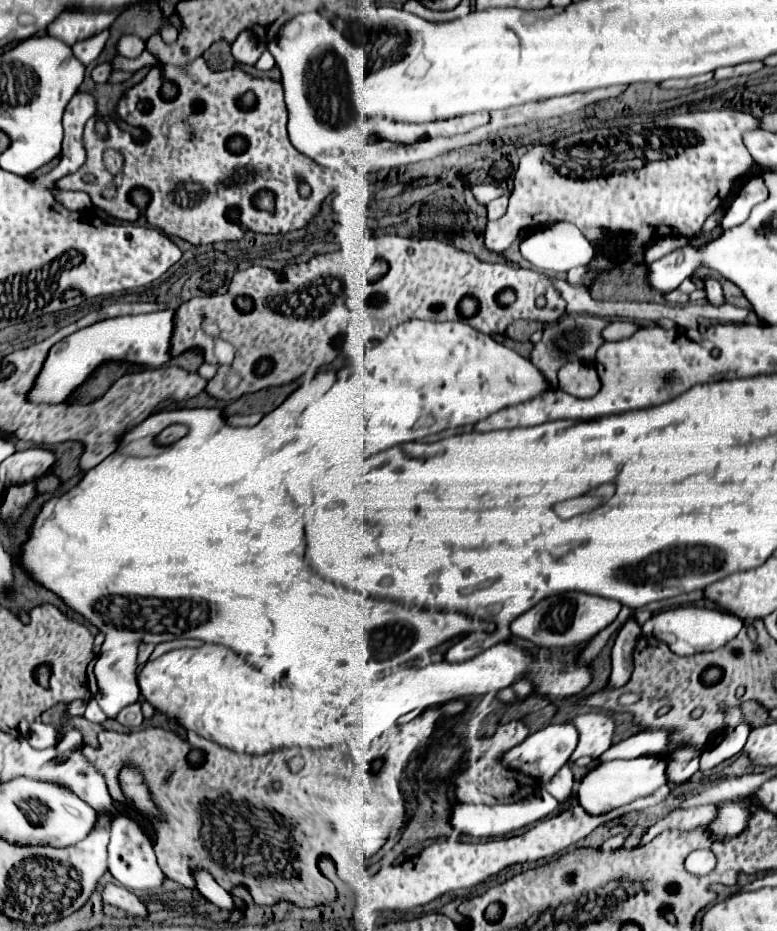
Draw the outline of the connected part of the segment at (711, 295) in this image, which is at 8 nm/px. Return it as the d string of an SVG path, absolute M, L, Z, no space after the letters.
M707 278L705 280L705 292L707 292L707 300L711 306L721 306L725 300L723 300L723 290L721 290L721 284L713 278Z

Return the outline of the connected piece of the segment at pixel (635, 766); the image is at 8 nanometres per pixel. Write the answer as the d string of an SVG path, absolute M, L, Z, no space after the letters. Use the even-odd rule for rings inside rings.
M641 756L633 760L615 760L615 762L603 762L597 768L593 768L581 782L577 790L577 802L579 806L589 812L591 816L599 816L605 812L611 812L619 806L625 806L639 796L647 796L659 788L659 776L663 776L663 784L667 784L665 774L665 762L657 756Z

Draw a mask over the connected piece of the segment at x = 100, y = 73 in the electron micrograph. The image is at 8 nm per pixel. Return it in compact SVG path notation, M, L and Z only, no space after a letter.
M107 62L103 66L97 66L93 70L93 80L99 82L99 84L105 84L109 78L111 78L111 72L113 72L113 66L109 66Z

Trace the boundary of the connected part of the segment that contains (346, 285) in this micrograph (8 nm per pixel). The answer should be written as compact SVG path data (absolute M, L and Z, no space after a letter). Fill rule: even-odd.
M321 254L303 264L287 264L279 272L261 266L239 270L225 294L191 298L175 310L171 356L179 356L187 350L197 350L203 354L203 360L207 364L217 364L217 358L213 354L215 338L207 338L201 328L203 320L207 318L219 326L219 338L235 346L235 360L231 364L231 370L241 376L241 382L235 390L225 390L223 378L227 372L217 372L211 380L207 380L205 388L205 392L213 398L231 402L241 394L287 384L287 380L291 382L305 372L317 372L317 368L335 360L333 346L349 322L345 298L351 290L353 280L349 280L349 270L345 270L343 278L337 278L333 264L339 264L339 260L331 260L331 254ZM237 296L251 298L253 308L249 312L239 310L235 304ZM259 360L271 362L271 368L261 376L257 374Z

